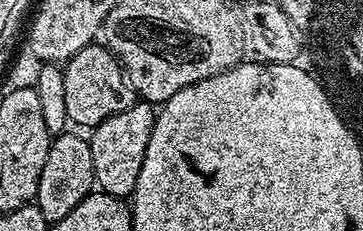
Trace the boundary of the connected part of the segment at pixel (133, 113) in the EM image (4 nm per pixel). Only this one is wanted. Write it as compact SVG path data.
M135 101L127 109L107 117L88 136L91 145L91 161L95 161L93 182L108 195L132 196L135 181L139 181L139 169L143 165L143 153L147 153L147 141L151 141L151 129L157 120L154 104Z

